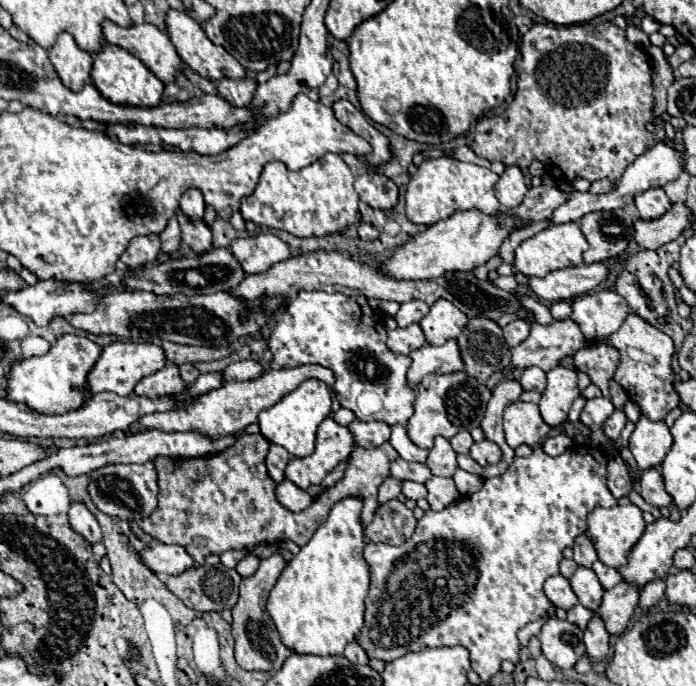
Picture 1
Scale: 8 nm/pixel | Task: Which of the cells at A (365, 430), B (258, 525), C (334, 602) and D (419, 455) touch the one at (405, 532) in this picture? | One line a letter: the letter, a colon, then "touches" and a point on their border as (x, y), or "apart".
A: apart
B: touches (373, 516)
C: touches (364, 534)
D: apart

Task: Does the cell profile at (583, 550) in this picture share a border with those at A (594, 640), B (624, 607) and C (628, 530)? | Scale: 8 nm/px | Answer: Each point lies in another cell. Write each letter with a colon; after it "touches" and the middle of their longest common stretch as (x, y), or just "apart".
A: apart
B: apart
C: touches (593, 545)

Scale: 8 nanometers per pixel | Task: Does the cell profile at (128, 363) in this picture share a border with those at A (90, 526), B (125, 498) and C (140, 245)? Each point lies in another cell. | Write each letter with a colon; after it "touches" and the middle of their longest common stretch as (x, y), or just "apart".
A: apart
B: apart
C: apart

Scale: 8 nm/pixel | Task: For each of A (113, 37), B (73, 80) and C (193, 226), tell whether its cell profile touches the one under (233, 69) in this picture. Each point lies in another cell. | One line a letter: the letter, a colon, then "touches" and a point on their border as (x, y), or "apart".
A: touches (175, 48)
B: apart
C: apart

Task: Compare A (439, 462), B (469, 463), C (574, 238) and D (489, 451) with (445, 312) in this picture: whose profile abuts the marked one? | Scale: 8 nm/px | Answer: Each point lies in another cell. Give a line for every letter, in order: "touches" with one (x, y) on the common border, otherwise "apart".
A: apart
B: apart
C: apart
D: apart

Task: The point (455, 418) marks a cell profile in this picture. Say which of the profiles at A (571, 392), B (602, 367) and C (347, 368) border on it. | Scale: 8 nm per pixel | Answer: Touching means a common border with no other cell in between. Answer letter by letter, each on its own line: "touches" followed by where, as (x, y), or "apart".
A: apart
B: apart
C: touches (413, 405)

